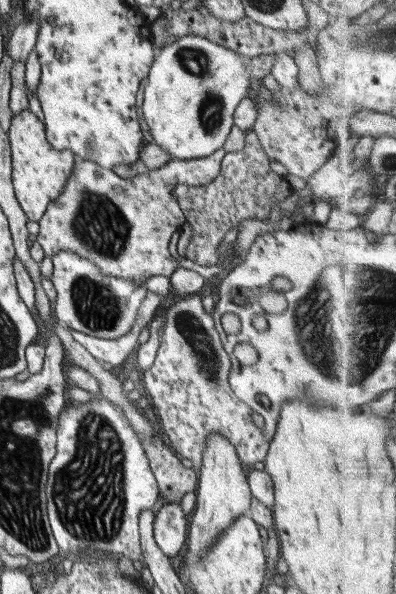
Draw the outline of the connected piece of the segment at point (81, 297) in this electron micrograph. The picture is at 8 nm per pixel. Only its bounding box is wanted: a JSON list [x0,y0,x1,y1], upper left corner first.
[51,251,173,339]

